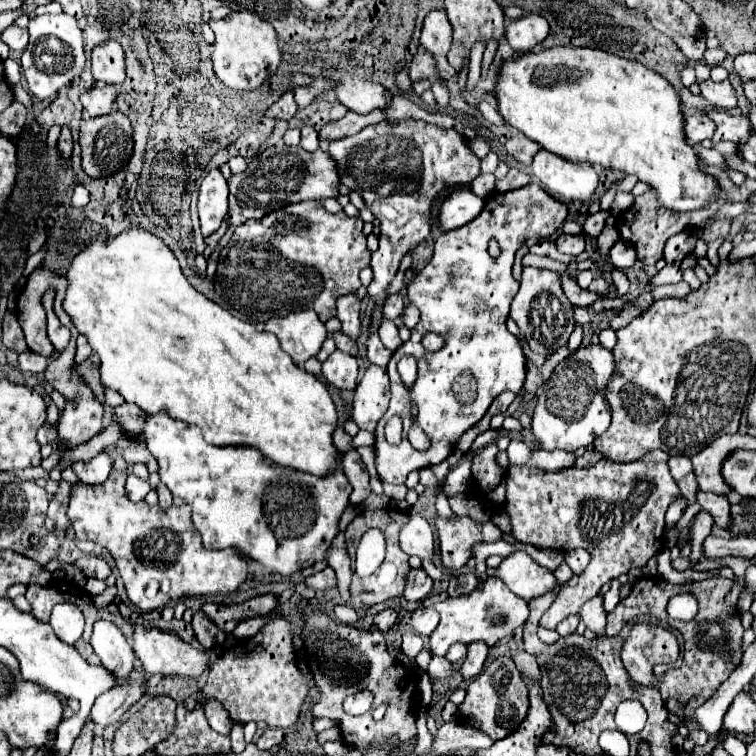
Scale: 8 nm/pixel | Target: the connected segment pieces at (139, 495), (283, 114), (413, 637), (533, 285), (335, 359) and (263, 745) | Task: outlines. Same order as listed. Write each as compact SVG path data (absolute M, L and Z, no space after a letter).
M129 474L129 478L127 478L127 486L125 486L125 488L127 488L127 496L133 498L133 502L141 502L141 500L147 496L147 492L151 490L149 482L137 478L135 474Z
M285 92L275 104L271 104L265 110L265 116L277 118L277 120L289 120L289 118L293 118L295 112L297 112L297 104L293 100L293 92Z
M405 632L403 634L403 642L401 642L401 650L409 656L409 658L415 658L423 648L423 640L419 634L415 632Z
M531 266L523 268L521 288L515 300L511 302L511 318L521 328L535 354L549 356L555 350L549 344L567 344L575 328L575 322L573 322L573 306L561 288L561 276L551 270L539 270Z
M335 350L323 362L321 372L329 384L341 390L353 390L357 386L357 360L345 352Z
M267 728L267 730L259 736L259 740L257 740L255 744L257 744L259 750L269 750L269 748L273 748L275 744L281 744L281 742L283 742L283 730L281 730L281 728Z

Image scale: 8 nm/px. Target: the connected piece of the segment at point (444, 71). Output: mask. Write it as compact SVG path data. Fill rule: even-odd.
M433 10L433 12L429 12L425 16L423 30L421 30L421 48L431 52L431 56L435 58L437 74L447 84L457 82L457 70L453 70L447 64L447 52L449 52L449 46L451 46L451 34L453 34L453 28L451 28L451 24L447 20L445 10Z

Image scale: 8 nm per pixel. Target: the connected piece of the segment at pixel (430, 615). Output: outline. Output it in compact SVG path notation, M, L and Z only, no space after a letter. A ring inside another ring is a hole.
M419 606L415 612L413 612L413 620L411 620L413 628L421 634L421 636L429 636L437 624L439 624L439 614L433 606Z

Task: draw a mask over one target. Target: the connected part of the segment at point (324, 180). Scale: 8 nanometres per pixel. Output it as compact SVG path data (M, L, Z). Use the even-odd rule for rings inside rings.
M273 146L257 154L241 174L229 178L229 226L263 218L271 210L285 208L301 200L325 200L339 196L337 164L327 152L305 152L301 146Z

